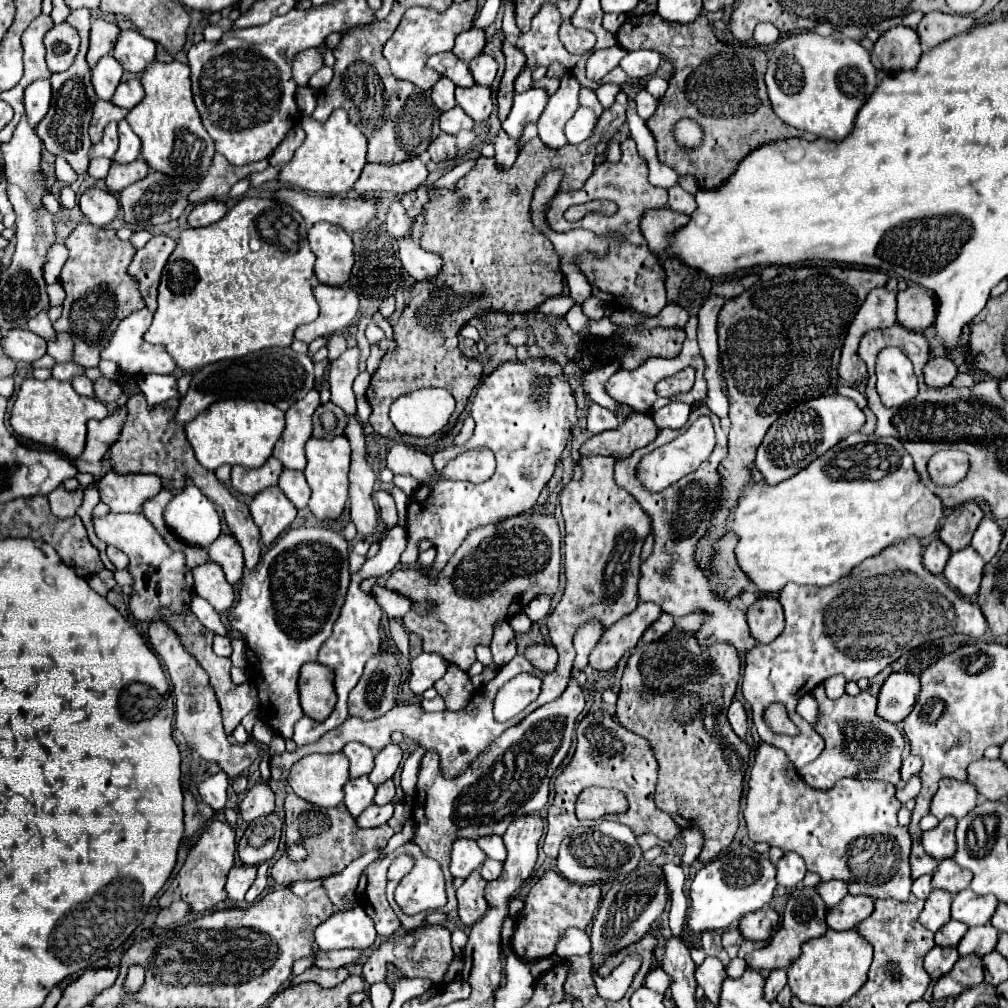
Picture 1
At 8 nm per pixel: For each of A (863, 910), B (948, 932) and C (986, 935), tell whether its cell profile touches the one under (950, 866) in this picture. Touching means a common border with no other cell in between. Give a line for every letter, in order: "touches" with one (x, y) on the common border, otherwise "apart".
A: apart
B: apart
C: apart

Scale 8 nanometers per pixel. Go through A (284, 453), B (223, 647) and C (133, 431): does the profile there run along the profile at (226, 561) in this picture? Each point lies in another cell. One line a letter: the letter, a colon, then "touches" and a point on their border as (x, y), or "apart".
A: apart
B: apart
C: touches (241, 549)

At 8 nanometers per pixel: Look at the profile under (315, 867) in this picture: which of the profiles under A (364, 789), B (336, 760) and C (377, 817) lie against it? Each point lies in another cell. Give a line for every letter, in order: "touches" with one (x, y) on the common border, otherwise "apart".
A: touches (349, 810)
B: touches (312, 803)
C: touches (368, 827)

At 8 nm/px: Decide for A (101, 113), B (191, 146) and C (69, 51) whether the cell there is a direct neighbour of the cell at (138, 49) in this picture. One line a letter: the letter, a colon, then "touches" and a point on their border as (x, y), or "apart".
A: apart
B: touches (146, 67)
C: apart

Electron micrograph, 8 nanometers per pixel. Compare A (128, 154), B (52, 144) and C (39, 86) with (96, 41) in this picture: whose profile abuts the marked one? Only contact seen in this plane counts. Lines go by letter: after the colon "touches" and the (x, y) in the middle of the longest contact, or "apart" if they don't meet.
A: apart
B: touches (88, 43)
C: apart

